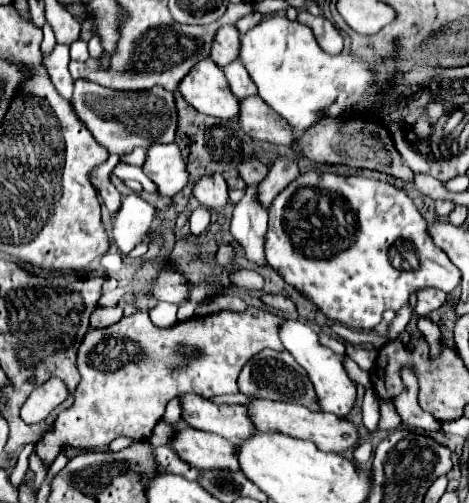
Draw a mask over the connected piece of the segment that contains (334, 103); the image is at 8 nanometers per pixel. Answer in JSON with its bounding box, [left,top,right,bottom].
[238,16,376,134]

